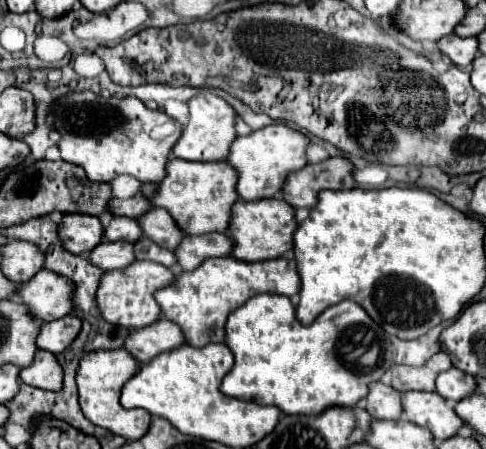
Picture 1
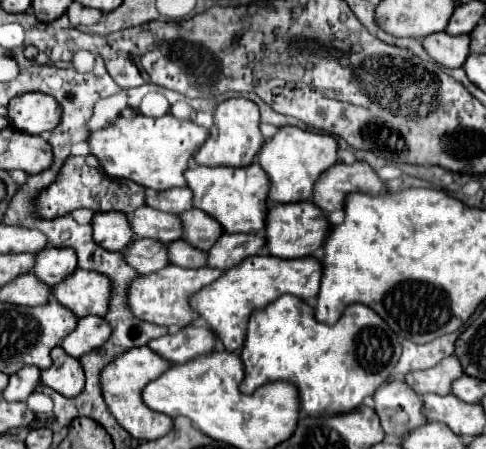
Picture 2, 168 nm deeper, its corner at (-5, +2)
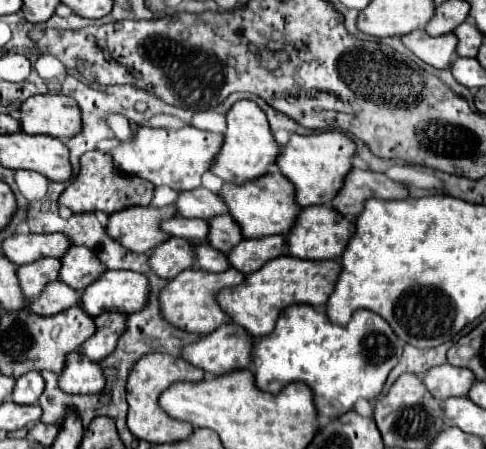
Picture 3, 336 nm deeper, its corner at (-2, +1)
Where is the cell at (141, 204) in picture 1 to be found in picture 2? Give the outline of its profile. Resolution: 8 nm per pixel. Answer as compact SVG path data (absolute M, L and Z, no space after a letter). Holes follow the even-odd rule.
M169 188L169 190L157 192L155 196L147 194L145 204L155 208L155 210L161 210L161 212L181 214L183 210L191 208L191 190L187 190L187 188Z

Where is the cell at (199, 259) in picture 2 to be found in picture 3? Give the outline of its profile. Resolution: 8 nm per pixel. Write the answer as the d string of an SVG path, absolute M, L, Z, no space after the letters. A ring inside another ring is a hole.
M210 245L196 247L196 263L200 269L206 269L206 271L228 271L232 267L228 265L228 257L218 249L212 249Z

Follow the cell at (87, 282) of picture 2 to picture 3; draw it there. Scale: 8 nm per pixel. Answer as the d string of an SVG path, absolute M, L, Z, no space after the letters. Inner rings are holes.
M106 271L82 291L82 309L98 317L106 311L136 313L148 305L150 281L136 271Z

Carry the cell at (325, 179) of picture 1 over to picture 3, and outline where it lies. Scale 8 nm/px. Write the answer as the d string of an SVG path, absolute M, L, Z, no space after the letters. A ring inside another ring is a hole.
M352 169L344 181L342 191L334 199L334 209L348 219L356 219L364 211L368 199L406 199L408 187L392 181L384 173Z

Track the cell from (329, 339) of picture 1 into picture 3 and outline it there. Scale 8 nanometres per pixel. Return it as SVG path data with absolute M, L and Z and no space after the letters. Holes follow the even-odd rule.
M290 305L288 309L284 309L284 313L276 323L276 329L270 335L256 341L254 349L256 351L252 355L252 367L256 371L254 375L256 385L262 391L276 395L288 383L302 381L314 391L314 403L316 403L318 415L324 415L324 417L344 415L354 407L358 399L368 399L368 401L376 399L382 393L388 373L396 367L402 353L400 339L380 315L366 309L358 309L352 321L348 323L348 327L342 327L328 321L328 315L322 309L316 309L312 305Z

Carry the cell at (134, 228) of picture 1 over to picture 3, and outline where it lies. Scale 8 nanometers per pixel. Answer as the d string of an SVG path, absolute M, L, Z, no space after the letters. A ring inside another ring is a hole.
M174 217L162 223L162 229L174 237L188 239L194 245L204 245L208 243L208 221L204 219L184 219L184 217Z

